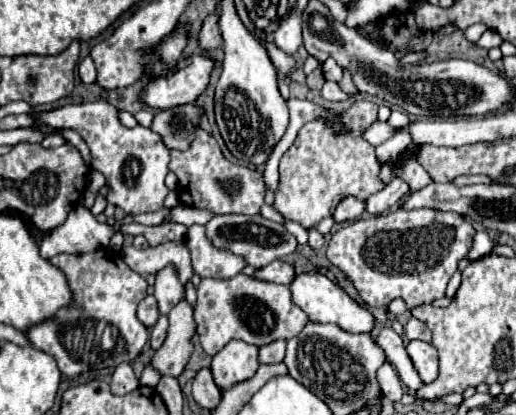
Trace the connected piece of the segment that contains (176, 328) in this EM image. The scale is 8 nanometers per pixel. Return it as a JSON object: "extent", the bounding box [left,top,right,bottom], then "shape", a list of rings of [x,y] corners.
{"extent":[151,299,195,377],"shape":[[[183,299],[169,311],[169,331],[167,339],[159,351],[155,351],[151,363],[161,375],[179,377],[185,369],[189,355],[193,353],[193,335],[195,335],[195,319],[193,307]]]}

